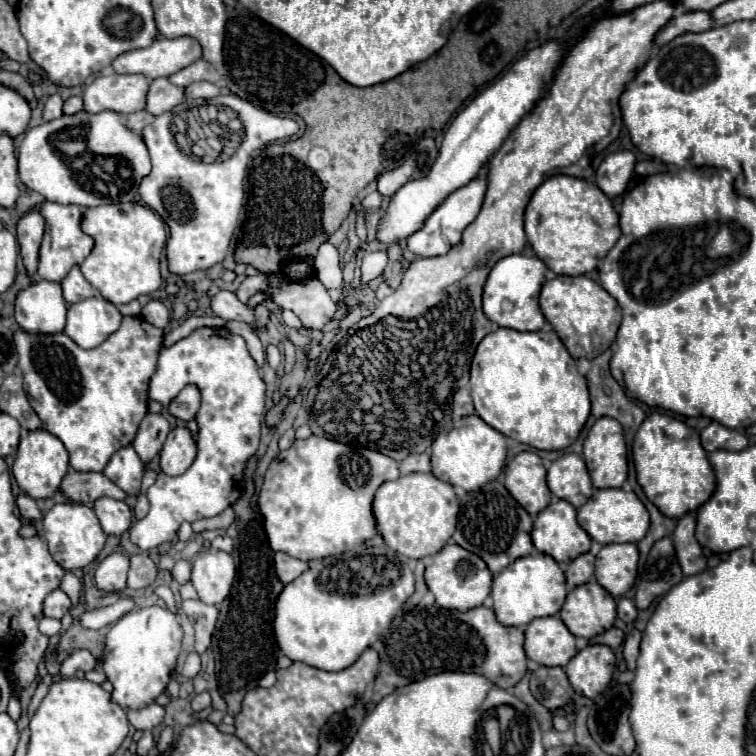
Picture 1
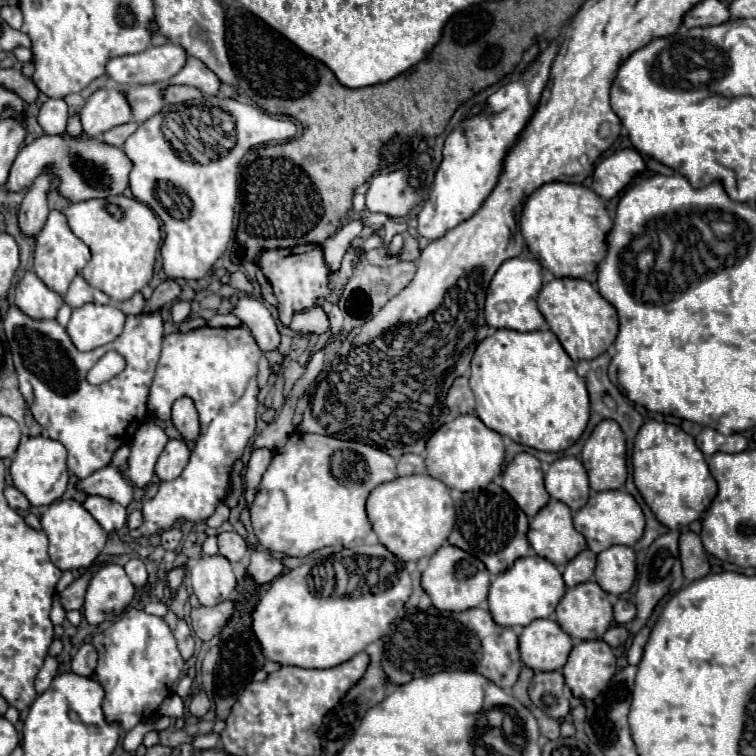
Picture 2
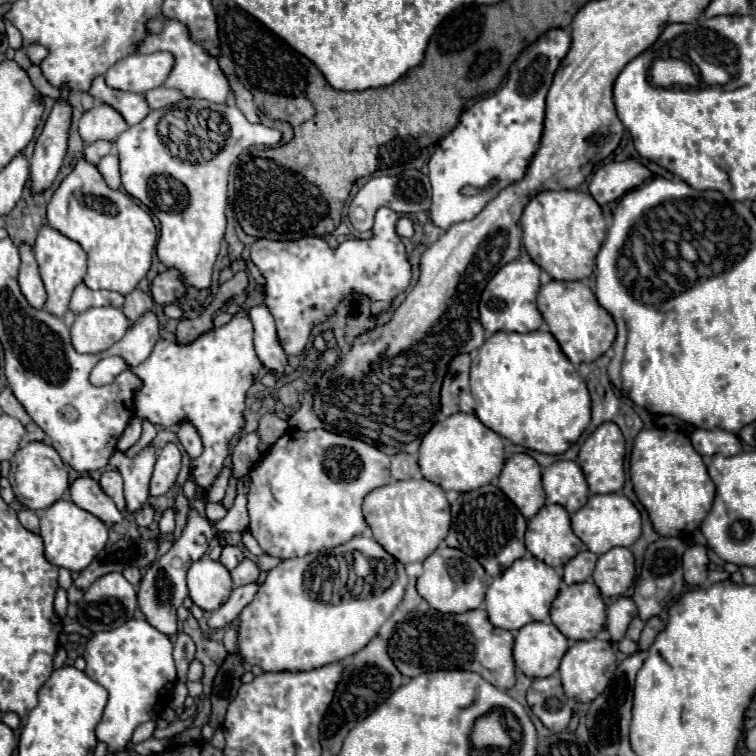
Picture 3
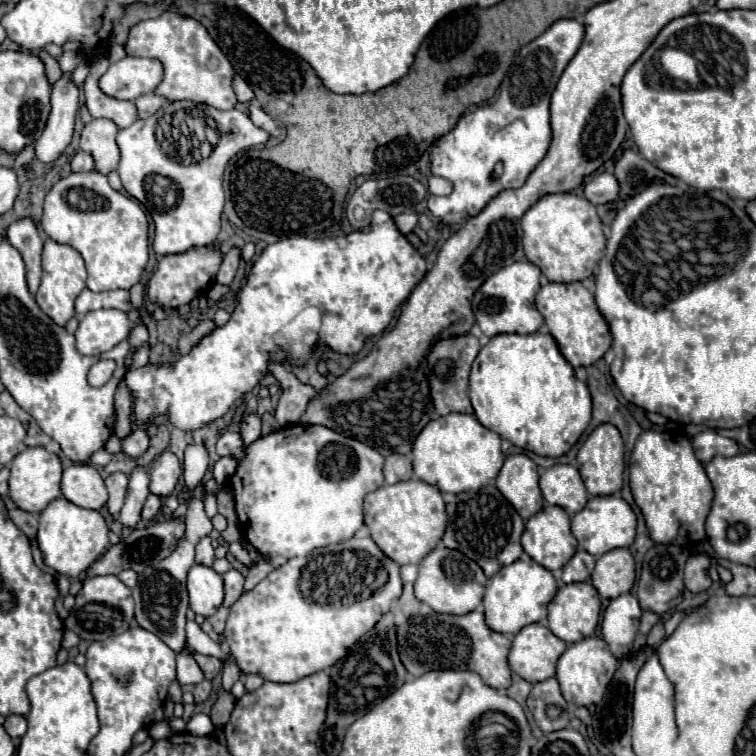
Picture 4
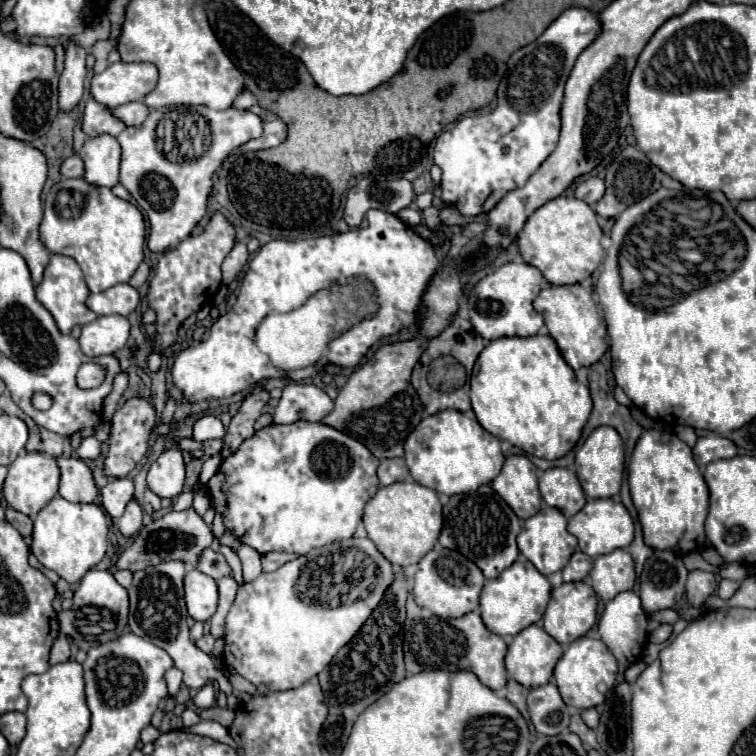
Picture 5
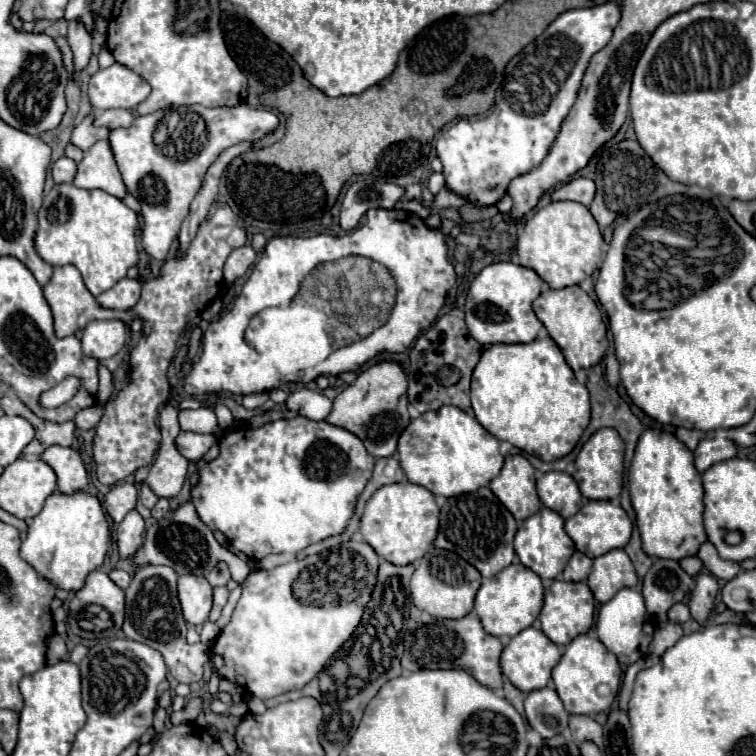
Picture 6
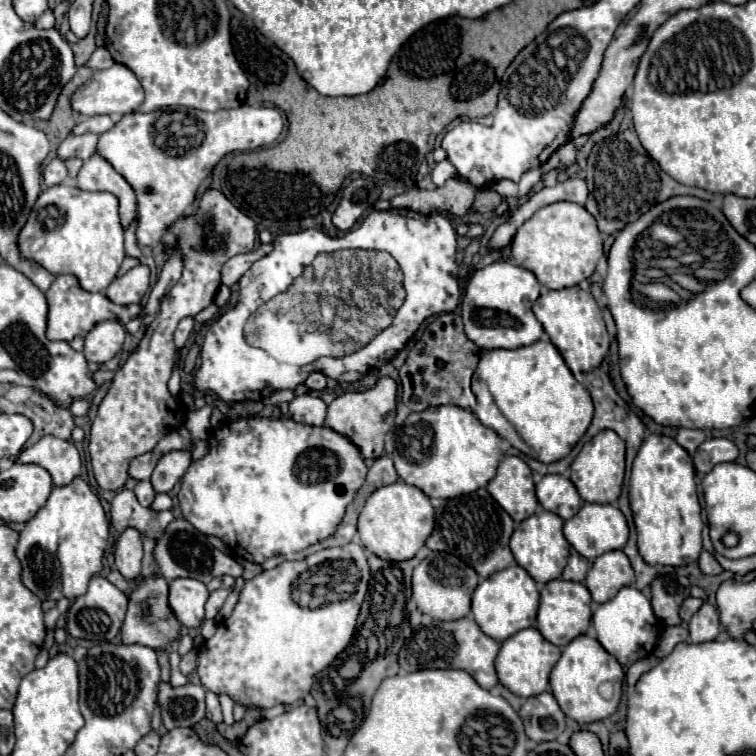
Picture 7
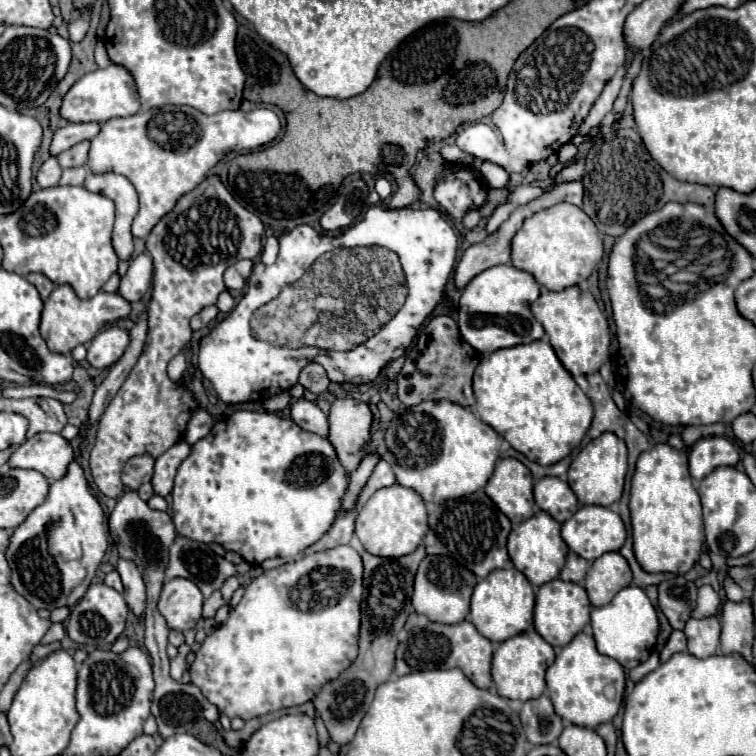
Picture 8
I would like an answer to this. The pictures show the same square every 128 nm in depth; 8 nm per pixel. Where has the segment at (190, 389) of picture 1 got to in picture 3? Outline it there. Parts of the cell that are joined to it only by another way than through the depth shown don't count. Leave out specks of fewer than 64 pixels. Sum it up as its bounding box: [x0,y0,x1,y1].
[178,422,202,460]

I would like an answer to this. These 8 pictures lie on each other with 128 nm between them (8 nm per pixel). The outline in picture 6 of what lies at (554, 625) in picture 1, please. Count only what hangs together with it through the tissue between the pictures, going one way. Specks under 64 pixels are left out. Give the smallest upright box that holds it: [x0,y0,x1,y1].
[500,628,560,694]

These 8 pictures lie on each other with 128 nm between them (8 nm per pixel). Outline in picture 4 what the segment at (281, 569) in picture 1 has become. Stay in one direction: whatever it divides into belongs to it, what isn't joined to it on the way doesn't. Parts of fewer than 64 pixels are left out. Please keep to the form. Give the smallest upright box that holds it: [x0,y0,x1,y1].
[222,568,244,608]

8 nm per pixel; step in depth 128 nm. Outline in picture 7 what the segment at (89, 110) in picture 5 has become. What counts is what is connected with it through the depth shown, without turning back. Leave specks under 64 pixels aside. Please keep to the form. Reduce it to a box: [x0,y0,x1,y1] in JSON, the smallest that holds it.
[58,134,98,160]

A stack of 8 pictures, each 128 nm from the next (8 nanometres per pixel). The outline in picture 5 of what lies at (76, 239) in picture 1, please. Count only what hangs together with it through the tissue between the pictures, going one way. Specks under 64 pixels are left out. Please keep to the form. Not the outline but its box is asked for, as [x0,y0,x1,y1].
[36,254,98,334]

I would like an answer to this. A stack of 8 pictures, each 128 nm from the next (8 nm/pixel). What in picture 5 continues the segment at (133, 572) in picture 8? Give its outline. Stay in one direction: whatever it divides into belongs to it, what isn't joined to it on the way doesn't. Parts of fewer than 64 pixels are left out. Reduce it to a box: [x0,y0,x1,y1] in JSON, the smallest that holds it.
[116,500,142,538]

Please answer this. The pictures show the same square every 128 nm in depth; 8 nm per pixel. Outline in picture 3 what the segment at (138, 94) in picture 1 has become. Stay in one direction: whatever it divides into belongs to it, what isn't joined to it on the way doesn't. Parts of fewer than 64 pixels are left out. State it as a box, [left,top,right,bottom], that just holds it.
[78,104,128,144]

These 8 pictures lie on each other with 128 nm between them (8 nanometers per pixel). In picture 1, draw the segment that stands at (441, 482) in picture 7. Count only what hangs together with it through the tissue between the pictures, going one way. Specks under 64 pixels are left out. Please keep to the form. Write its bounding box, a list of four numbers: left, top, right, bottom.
[432,416,506,490]

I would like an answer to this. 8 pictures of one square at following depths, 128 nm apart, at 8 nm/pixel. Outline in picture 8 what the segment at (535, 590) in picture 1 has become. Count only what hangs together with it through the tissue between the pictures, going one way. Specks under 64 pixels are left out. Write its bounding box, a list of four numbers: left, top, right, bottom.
[468,568,534,642]

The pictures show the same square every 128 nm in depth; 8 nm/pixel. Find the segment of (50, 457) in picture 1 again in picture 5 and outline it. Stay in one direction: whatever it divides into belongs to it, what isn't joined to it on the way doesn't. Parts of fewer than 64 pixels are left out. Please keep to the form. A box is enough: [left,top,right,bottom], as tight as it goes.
[2,452,60,518]

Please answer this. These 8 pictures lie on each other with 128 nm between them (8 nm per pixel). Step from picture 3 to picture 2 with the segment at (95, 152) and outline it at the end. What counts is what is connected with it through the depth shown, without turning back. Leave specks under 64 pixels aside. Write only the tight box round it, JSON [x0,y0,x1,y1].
[102,122,136,148]

